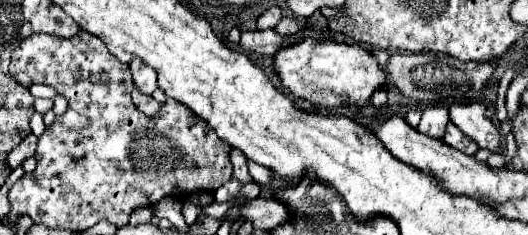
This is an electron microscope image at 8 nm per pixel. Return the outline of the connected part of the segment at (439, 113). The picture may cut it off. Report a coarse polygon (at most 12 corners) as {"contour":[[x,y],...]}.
{"contour":[[440,105],[422,109],[418,131],[442,139],[448,109]]}

